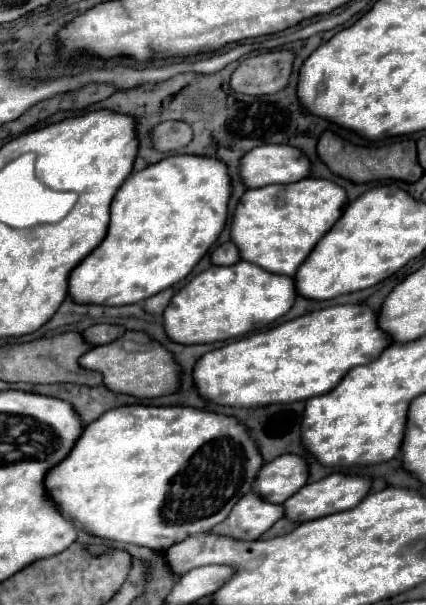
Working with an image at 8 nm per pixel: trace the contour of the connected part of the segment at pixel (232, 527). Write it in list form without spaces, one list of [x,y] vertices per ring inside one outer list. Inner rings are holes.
[[[245,494],[235,510],[227,516],[227,522],[219,522],[209,534],[227,534],[239,540],[257,540],[279,518],[283,518],[283,506],[269,504],[257,494]]]

